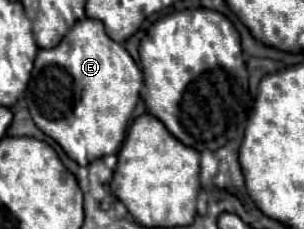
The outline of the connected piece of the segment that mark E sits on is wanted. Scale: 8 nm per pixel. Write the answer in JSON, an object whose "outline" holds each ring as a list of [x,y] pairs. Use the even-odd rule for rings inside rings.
{"outline":[[[82,19],[66,33],[66,37],[56,47],[38,51],[24,99],[38,129],[52,137],[72,161],[76,161],[78,165],[88,165],[94,159],[118,153],[126,135],[128,119],[138,103],[140,89],[142,71],[138,69],[130,53],[124,49],[124,45],[112,41],[106,35],[102,21]]]}

